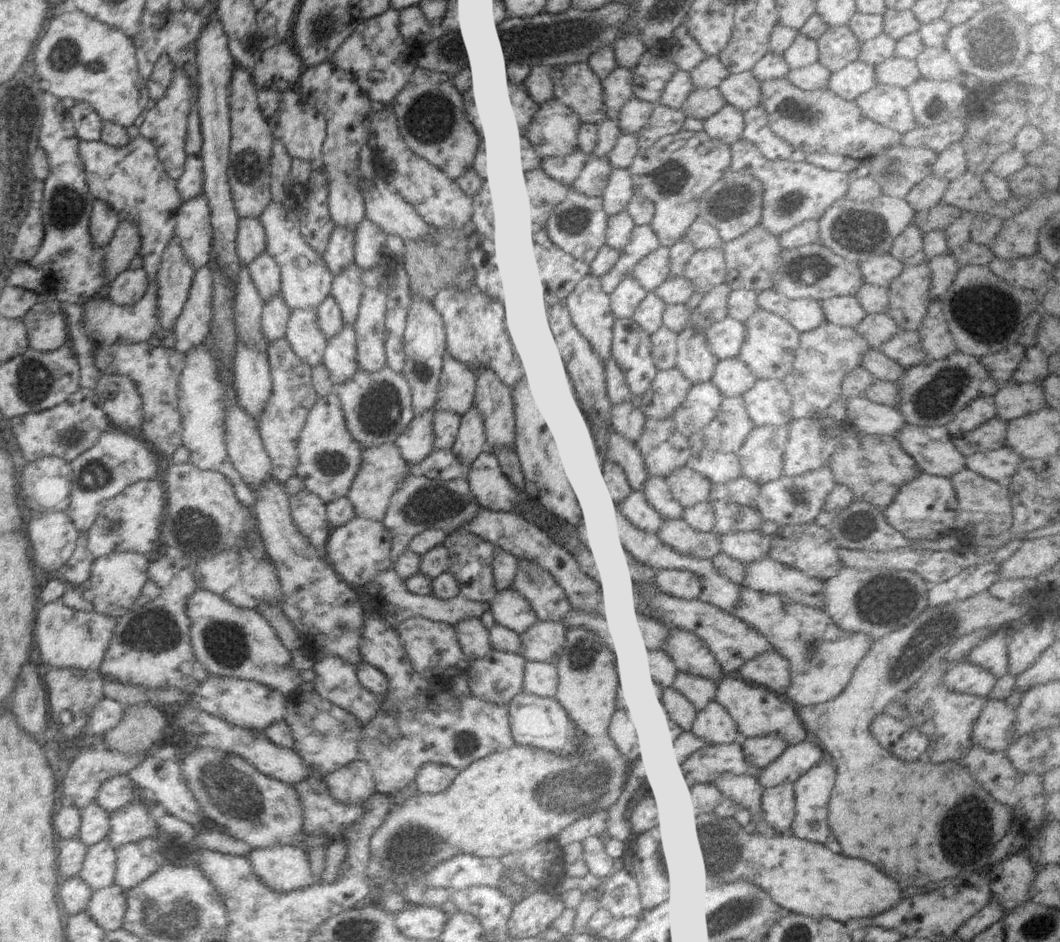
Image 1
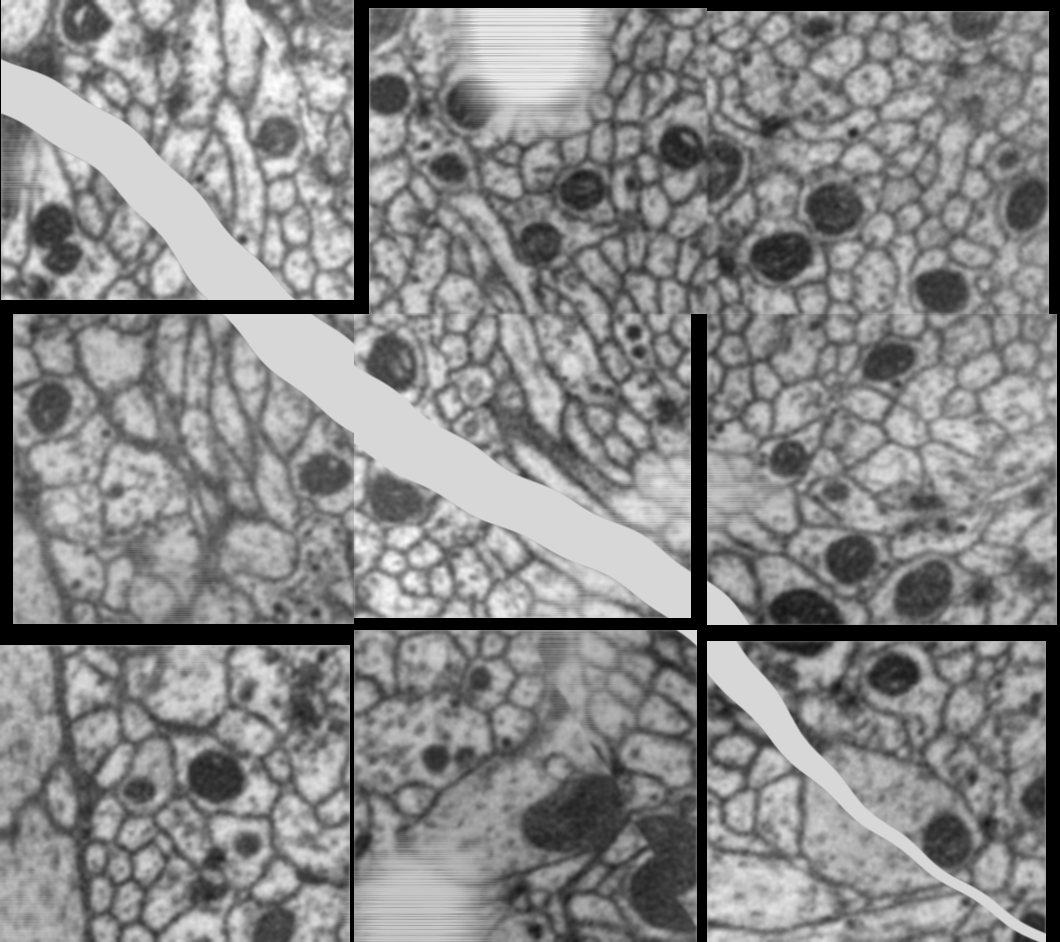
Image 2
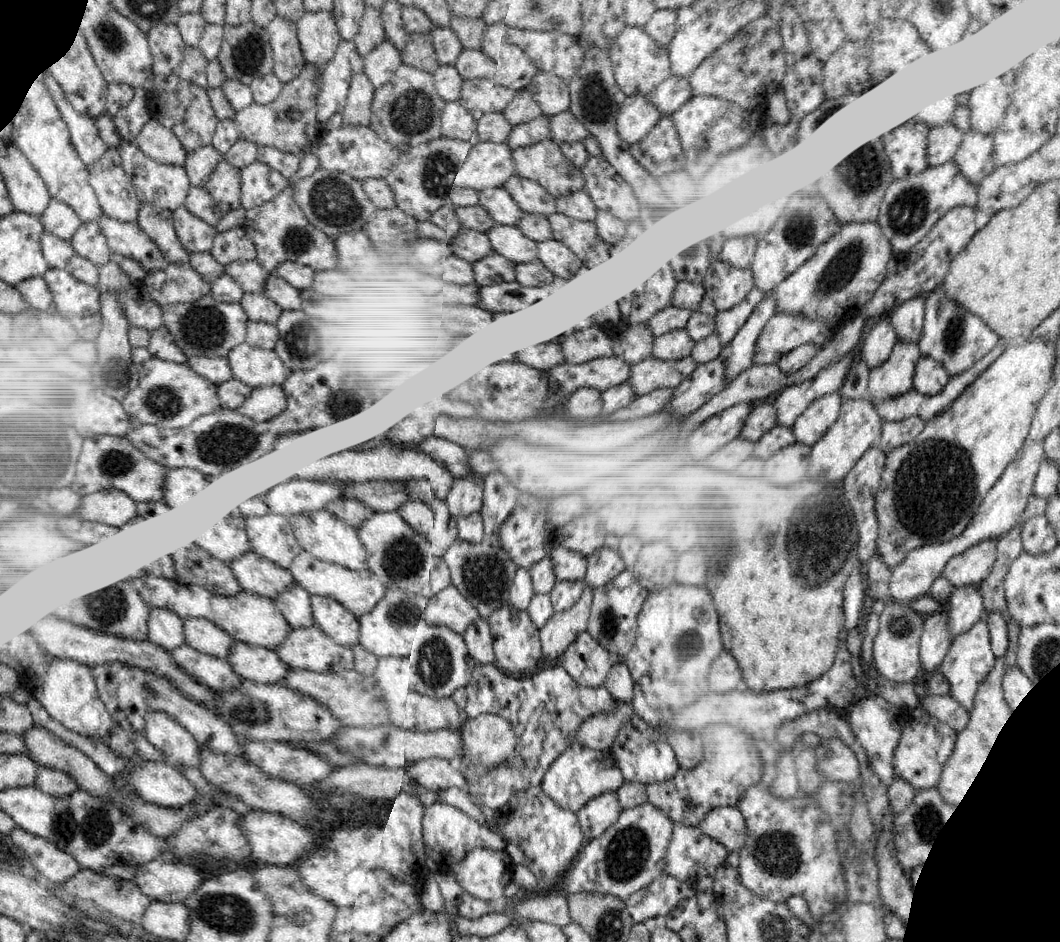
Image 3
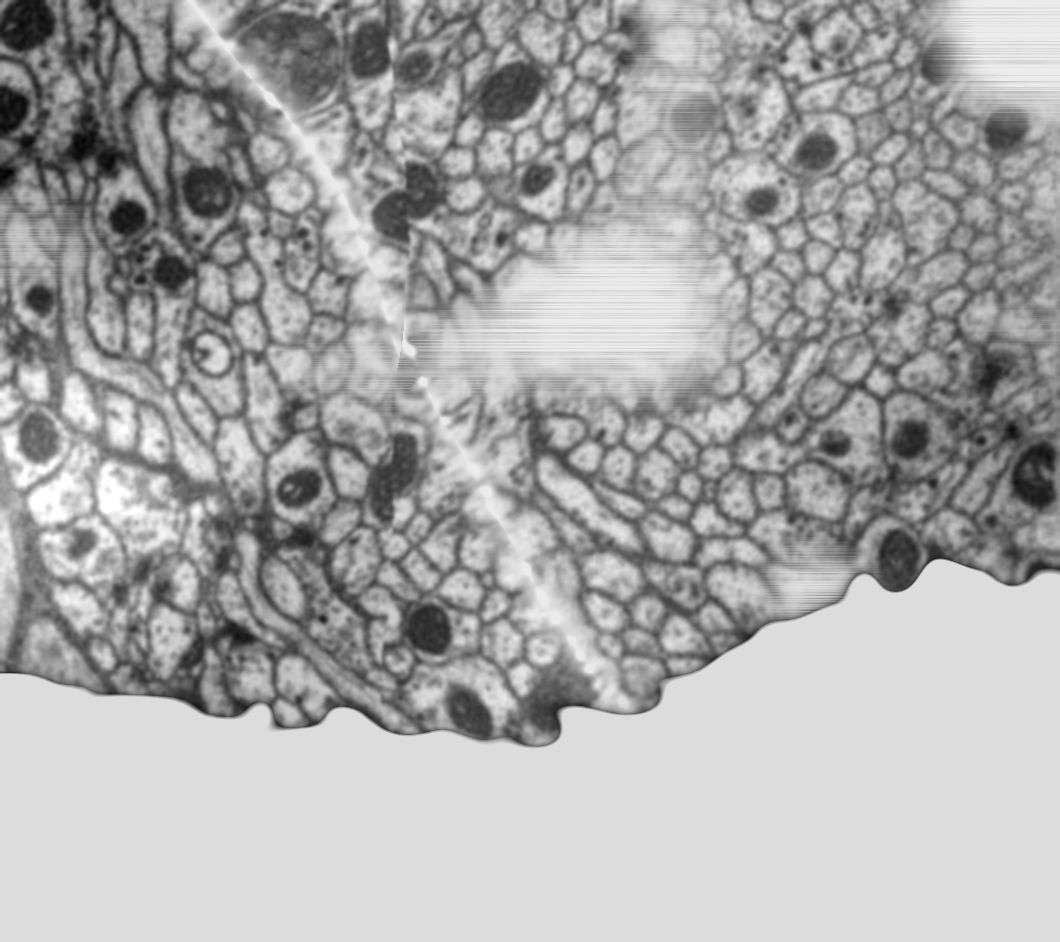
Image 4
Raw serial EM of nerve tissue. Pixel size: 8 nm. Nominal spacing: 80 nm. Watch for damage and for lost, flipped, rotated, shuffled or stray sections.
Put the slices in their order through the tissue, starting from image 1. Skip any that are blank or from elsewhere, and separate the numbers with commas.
1, 2, 3, 4

